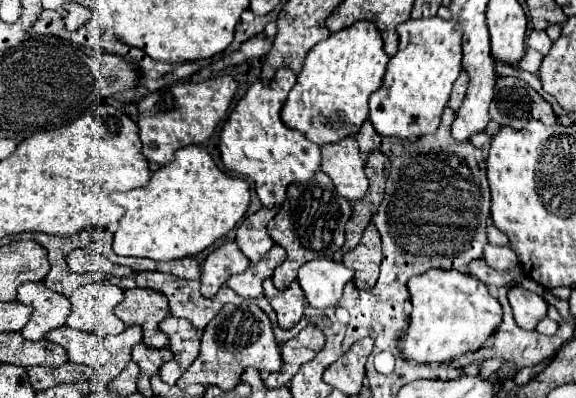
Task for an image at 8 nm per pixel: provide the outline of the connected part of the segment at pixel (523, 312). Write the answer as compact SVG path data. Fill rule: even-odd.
M512 286L508 290L508 300L514 310L514 320L524 330L534 330L536 324L546 316L548 304L542 296L522 290L520 286Z

